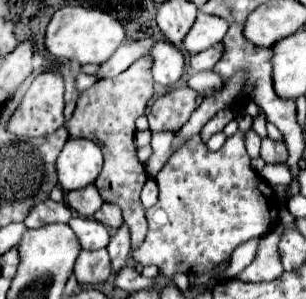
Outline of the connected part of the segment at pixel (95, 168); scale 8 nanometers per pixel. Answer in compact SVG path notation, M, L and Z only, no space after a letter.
M68 139L58 161L58 185L70 193L96 181L102 171L102 151L88 139Z

